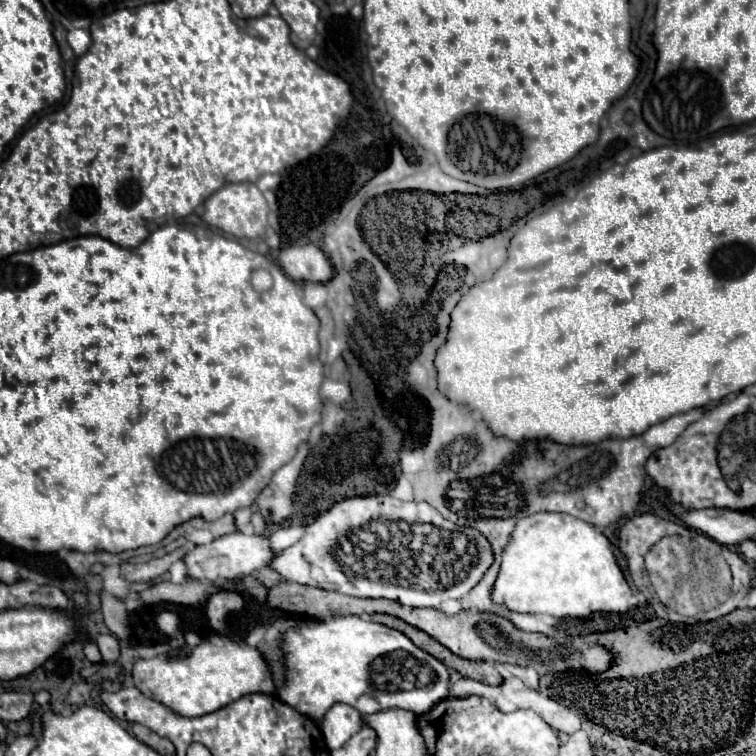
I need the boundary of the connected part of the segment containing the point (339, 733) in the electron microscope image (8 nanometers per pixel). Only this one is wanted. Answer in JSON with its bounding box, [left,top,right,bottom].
[322,704,364,750]

